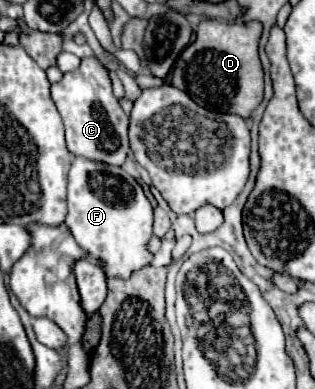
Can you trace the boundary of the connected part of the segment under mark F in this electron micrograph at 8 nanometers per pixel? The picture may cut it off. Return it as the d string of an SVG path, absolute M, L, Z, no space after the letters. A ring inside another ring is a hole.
M75 157L69 171L67 203L69 213L65 225L93 261L105 261L107 275L127 279L133 271L149 265L153 255L147 251L147 243L153 237L153 207L141 185L127 171L101 161Z

